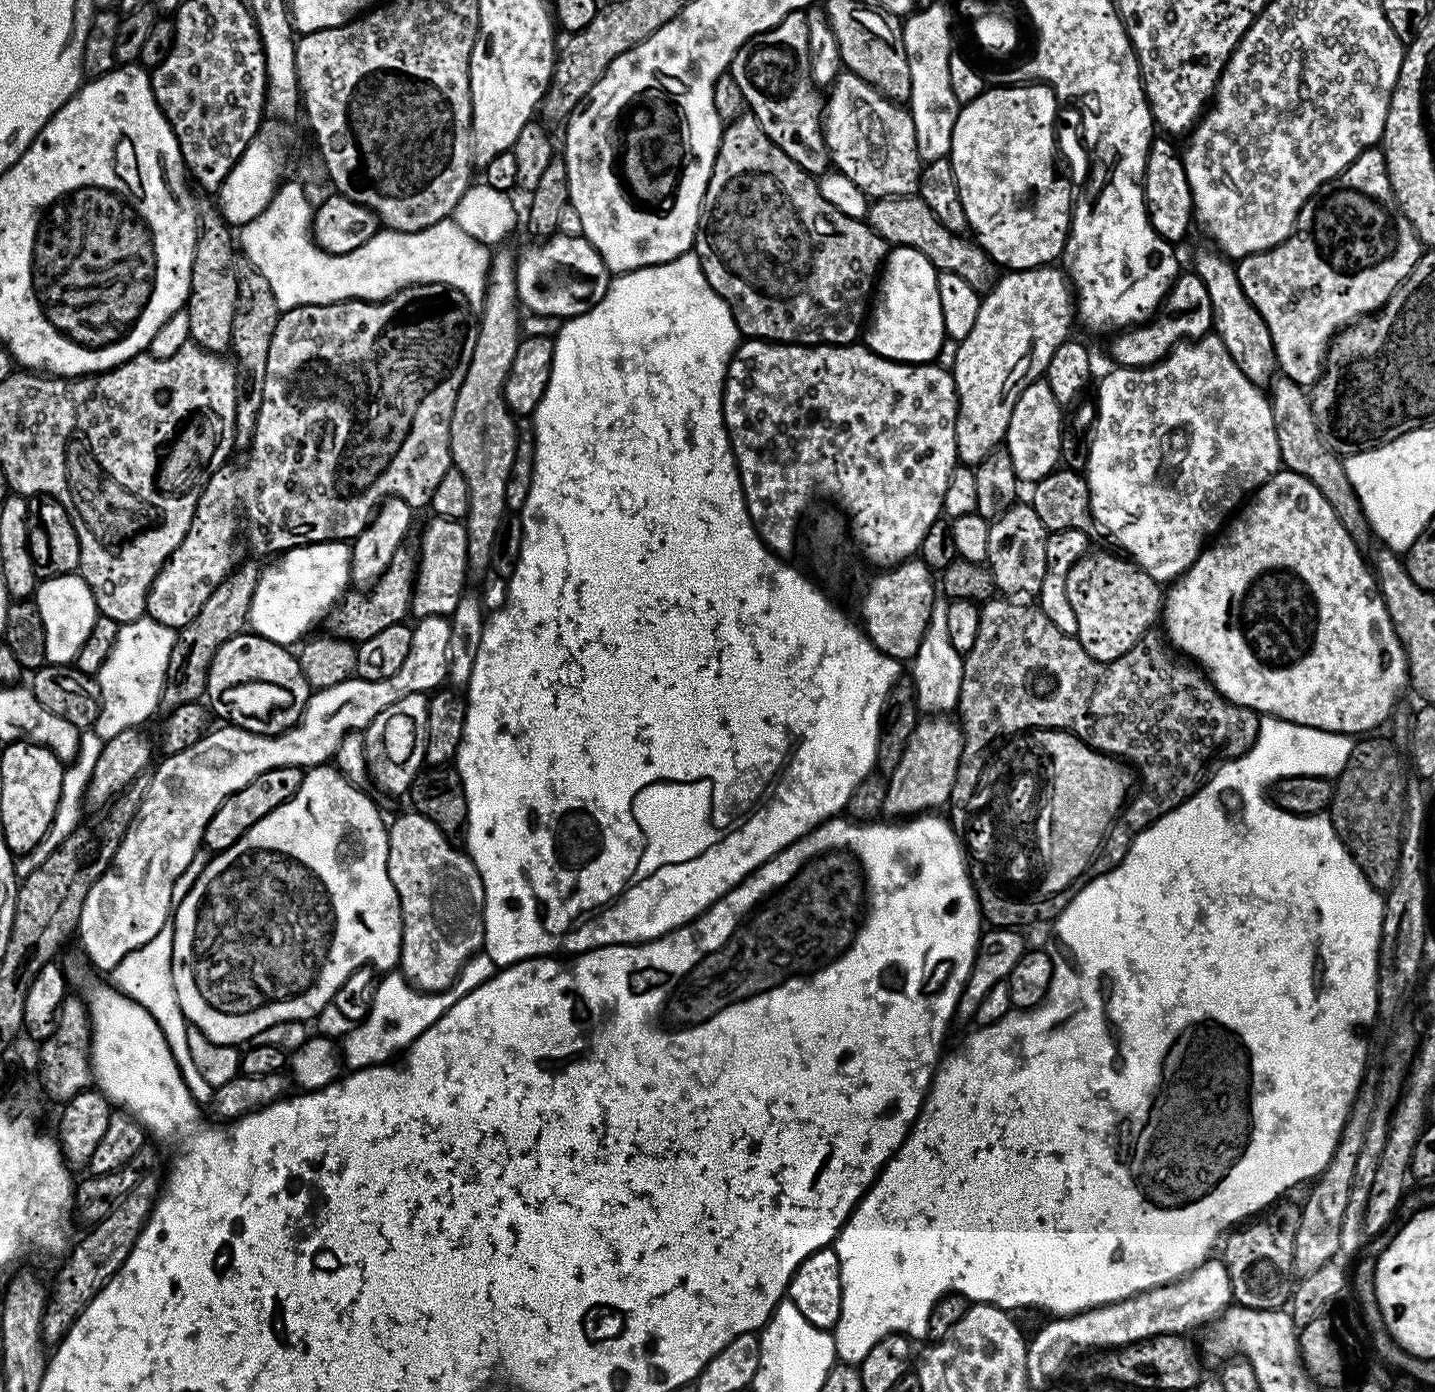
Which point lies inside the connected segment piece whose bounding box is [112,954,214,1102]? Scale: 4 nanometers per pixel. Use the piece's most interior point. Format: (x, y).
(148, 983)

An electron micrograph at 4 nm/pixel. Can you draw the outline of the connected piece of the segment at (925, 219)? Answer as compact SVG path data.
M919 195L873 199L867 207L866 222L889 245L917 248L919 252L926 254L926 258L930 258L932 265L941 273L961 275L970 282L977 282L984 276L988 259L983 249L977 243L970 244L960 239L962 237L957 233L940 224L939 218Z

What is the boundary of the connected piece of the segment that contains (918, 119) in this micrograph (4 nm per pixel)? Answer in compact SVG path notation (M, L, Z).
M932 4L929 8L913 11L903 21L902 39L910 66L910 105L918 154L921 161L929 162L945 158L952 151L952 135L962 104L956 99L950 84L952 49L952 16L944 4Z

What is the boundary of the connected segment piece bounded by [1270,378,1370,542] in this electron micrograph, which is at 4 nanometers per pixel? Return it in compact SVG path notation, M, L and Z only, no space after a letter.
M1287 378L1280 381L1270 391L1272 401L1272 413L1274 414L1274 426L1278 434L1278 450L1283 467L1290 472L1302 474L1318 490L1322 490L1322 498L1334 506L1342 526L1352 535L1352 539L1363 541L1364 535L1369 535L1368 519L1364 516L1364 510L1360 507L1360 499L1356 497L1356 491L1348 481L1349 469L1343 464L1330 449L1324 445L1325 437L1321 435L1320 428L1312 413L1312 402L1309 393L1301 385Z

